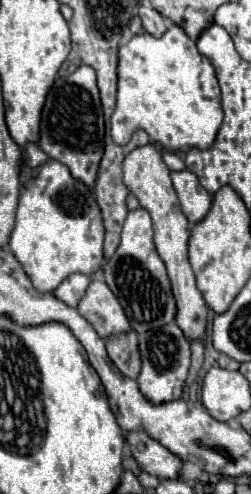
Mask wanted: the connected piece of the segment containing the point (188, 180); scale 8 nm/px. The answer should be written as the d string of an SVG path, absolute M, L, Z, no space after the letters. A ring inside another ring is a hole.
M181 170L181 172L171 172L171 180L189 224L203 220L203 216L209 212L211 194L199 184L197 176L191 170Z

